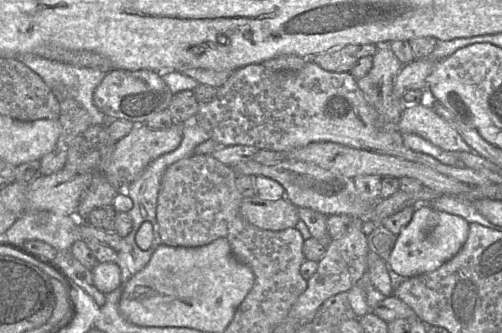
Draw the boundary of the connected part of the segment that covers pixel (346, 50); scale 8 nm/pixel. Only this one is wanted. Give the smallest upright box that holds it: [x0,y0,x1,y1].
[312,44,378,72]

